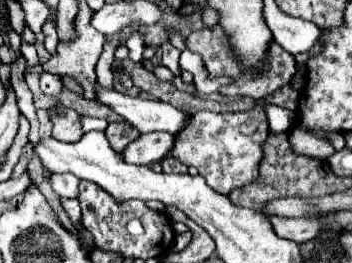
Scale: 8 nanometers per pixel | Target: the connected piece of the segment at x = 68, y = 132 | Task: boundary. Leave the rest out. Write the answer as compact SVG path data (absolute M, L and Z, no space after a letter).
M58 103L48 113L52 121L52 137L58 141L76 141L82 137L82 117L72 107Z

